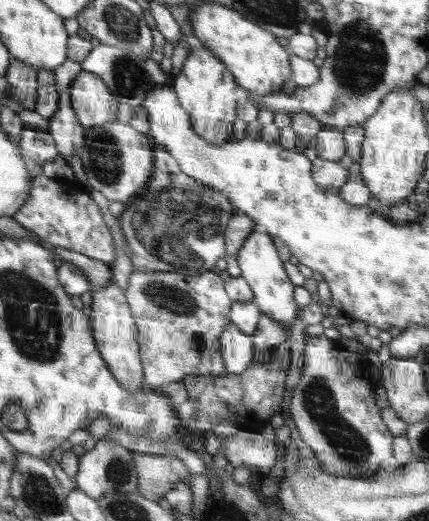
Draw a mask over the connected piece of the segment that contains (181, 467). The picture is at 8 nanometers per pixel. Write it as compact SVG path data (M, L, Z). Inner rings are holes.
M133 452L138 474L138 493L158 502L178 481L189 483L189 471L178 456L159 456Z

